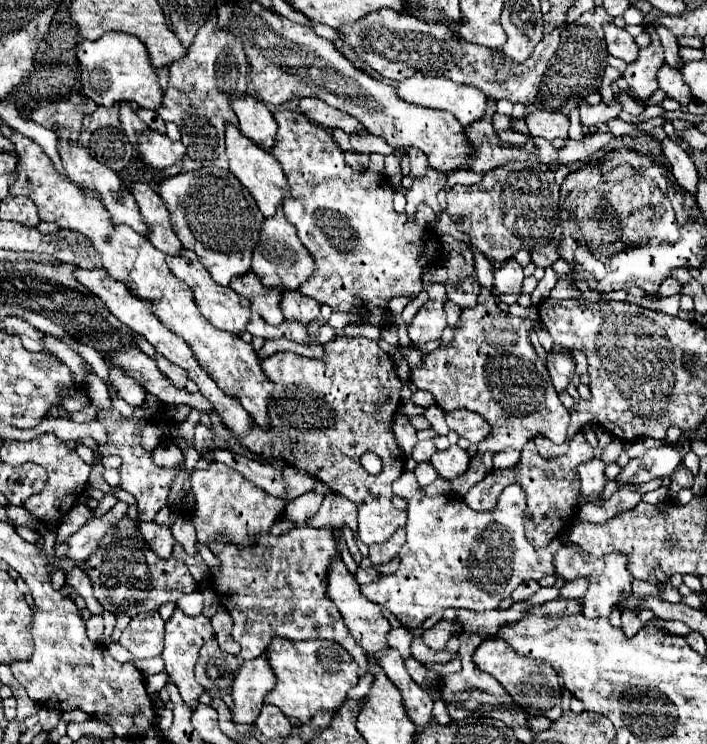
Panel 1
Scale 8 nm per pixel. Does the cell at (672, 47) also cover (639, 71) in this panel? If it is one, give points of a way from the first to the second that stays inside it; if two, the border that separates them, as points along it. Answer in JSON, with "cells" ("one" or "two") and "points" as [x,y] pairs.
{"cells":"two","points":[[654,28],[656,32],[659,34],[660,44],[663,46],[664,49],[665,64]]}

